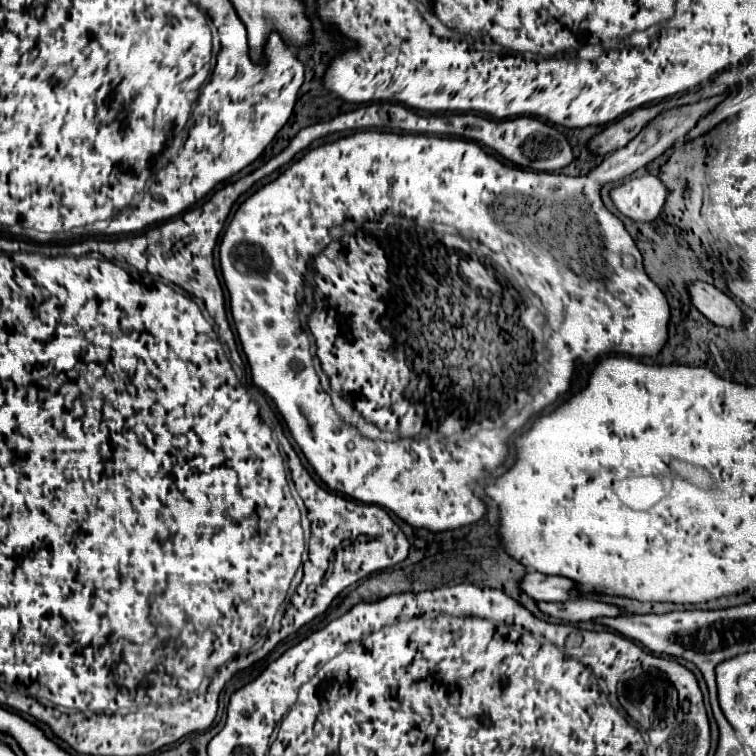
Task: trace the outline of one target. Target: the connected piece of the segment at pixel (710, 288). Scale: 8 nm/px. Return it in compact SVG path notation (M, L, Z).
M695 280L689 286L689 298L693 302L693 306L705 316L709 318L713 324L729 328L741 322L741 310L737 308L737 304L723 292L719 292L713 284Z

